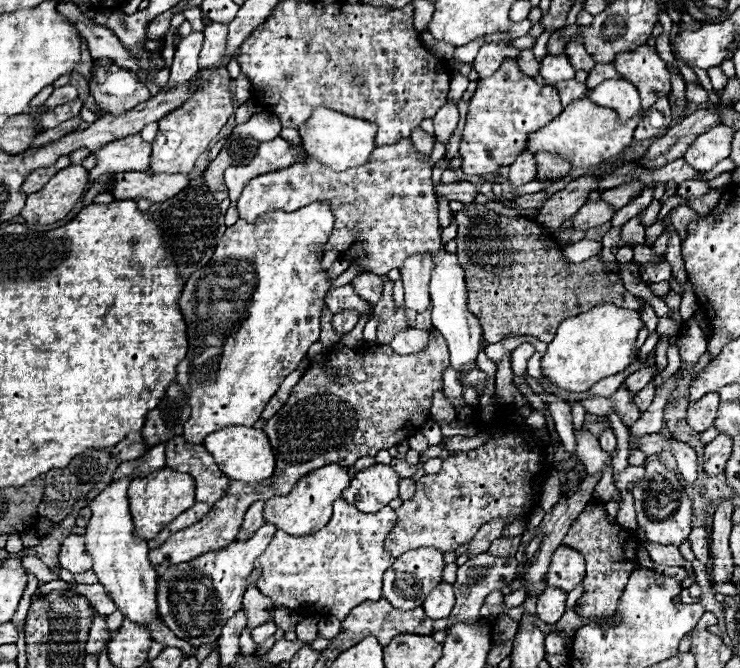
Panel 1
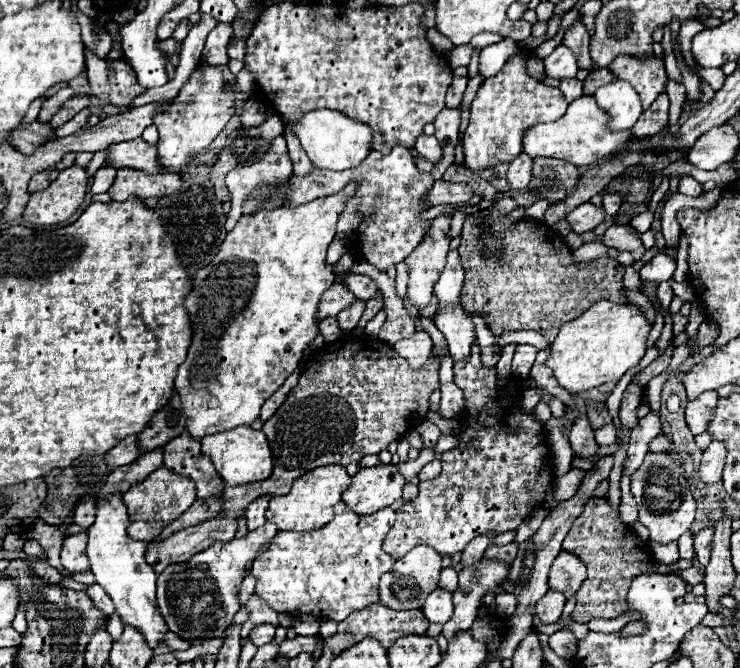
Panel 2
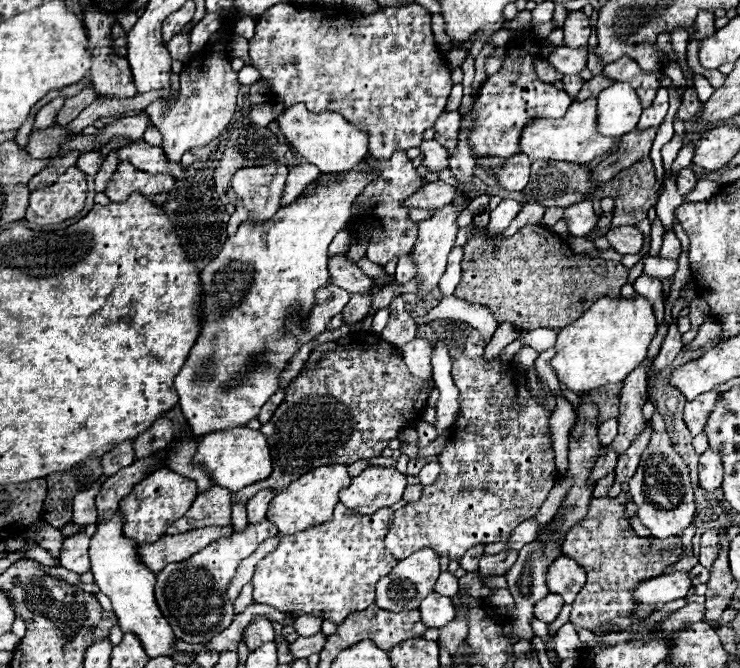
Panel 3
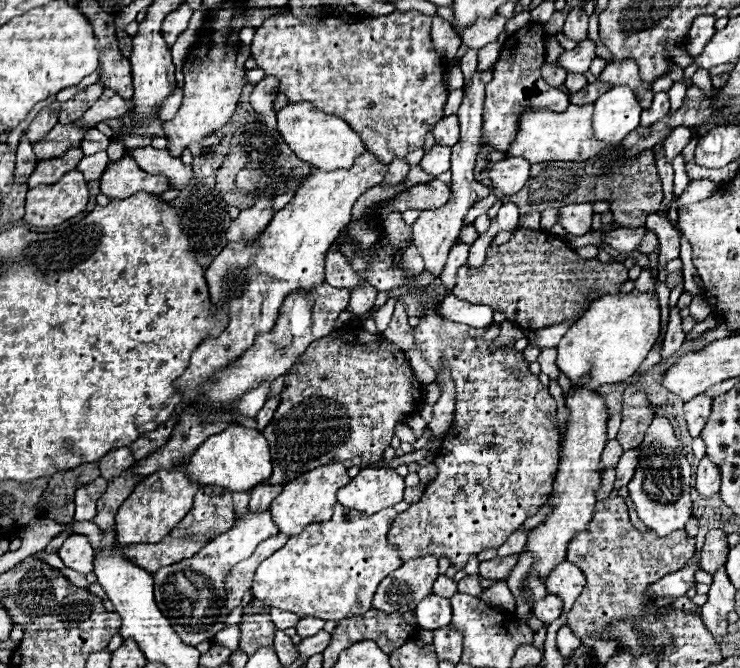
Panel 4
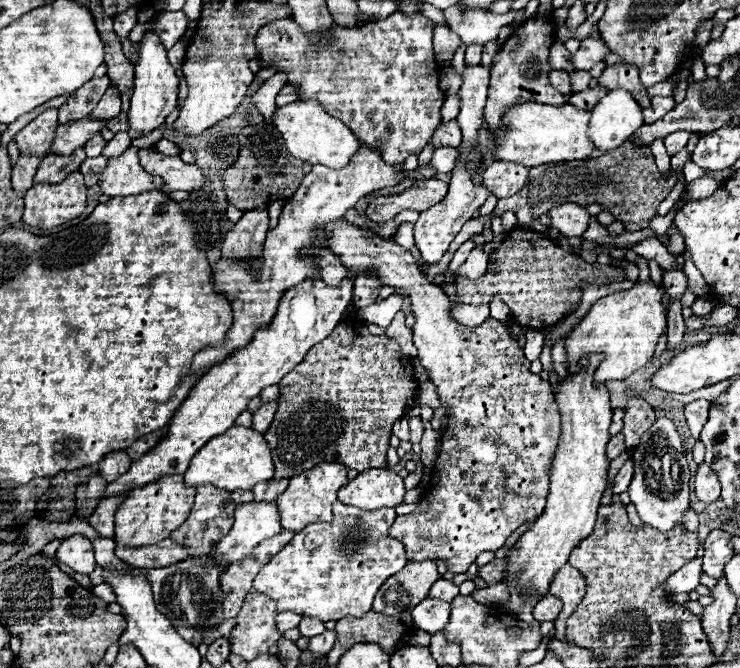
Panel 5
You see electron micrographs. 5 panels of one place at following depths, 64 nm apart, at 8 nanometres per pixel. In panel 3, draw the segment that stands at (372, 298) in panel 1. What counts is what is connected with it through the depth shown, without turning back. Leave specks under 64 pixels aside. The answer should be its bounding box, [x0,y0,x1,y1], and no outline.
[174,156,378,436]

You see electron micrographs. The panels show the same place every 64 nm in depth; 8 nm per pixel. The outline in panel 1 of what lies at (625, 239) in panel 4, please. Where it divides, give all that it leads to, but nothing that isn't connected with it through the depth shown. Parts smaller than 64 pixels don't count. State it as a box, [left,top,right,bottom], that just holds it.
[602,226,656,264]

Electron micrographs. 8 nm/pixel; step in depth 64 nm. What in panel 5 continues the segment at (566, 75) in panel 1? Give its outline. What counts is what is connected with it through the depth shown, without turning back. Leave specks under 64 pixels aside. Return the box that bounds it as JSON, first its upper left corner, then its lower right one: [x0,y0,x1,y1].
[570,38,610,70]

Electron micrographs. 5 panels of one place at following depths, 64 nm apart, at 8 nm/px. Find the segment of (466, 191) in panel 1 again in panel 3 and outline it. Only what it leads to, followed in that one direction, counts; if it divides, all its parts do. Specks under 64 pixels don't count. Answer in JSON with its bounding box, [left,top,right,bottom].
[404,180,458,210]

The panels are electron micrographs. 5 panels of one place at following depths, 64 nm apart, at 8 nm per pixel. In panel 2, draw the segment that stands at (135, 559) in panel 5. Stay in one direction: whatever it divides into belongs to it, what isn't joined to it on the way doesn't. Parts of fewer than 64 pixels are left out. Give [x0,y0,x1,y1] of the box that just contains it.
[146,334,438,574]

